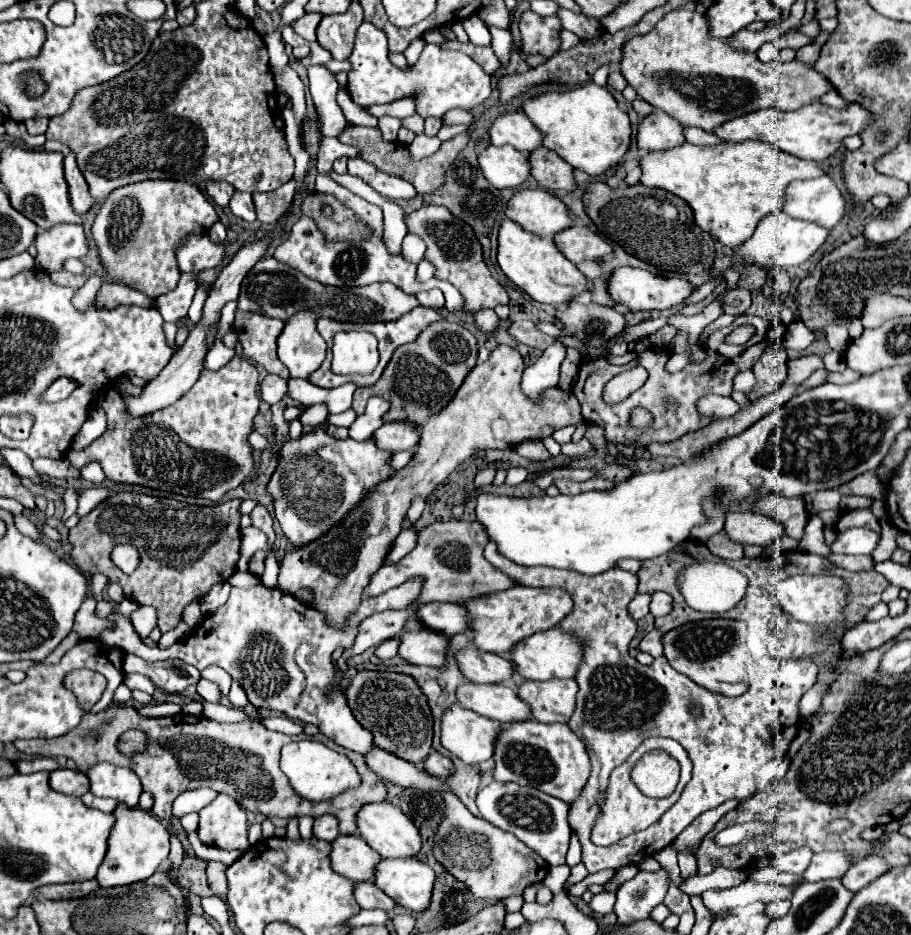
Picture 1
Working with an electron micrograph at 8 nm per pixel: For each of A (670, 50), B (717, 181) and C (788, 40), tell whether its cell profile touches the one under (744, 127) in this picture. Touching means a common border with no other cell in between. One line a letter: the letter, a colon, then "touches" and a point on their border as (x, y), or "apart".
A: touches (763, 108)
B: touches (775, 147)
C: apart

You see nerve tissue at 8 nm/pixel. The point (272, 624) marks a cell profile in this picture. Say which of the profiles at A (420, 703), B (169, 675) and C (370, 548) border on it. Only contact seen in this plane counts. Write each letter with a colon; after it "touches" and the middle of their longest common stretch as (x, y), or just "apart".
A: touches (359, 722)
B: touches (164, 660)
C: touches (330, 622)

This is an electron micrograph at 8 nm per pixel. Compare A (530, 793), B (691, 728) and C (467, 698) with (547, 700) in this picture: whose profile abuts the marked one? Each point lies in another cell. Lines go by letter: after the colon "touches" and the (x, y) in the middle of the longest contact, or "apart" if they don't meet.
A: apart
B: touches (575, 700)
C: touches (526, 702)

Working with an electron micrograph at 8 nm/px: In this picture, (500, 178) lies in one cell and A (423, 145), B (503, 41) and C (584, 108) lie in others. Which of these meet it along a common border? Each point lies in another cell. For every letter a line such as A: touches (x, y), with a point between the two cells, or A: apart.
A: apart
B: apart
C: apart

